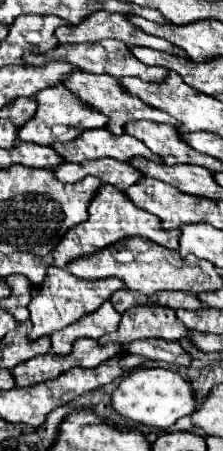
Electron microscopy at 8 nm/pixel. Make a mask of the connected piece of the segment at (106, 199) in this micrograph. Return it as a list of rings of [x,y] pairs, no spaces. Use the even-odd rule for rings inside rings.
[[[105,184],[97,194],[95,198],[91,200],[89,204],[89,218],[85,220],[85,224],[79,224],[75,230],[67,232],[67,236],[63,236],[63,240],[57,244],[55,252],[51,252],[51,264],[57,266],[57,268],[65,268],[69,262],[81,258],[81,256],[89,256],[89,254],[95,254],[123,238],[129,238],[129,236],[143,236],[143,238],[149,238],[151,242],[159,244],[159,246],[165,246],[169,250],[177,250],[179,248],[179,236],[181,236],[181,230],[163,230],[161,226],[161,220],[147,212],[147,210],[141,210],[137,208],[127,196],[125,192],[113,188],[111,184]]]

